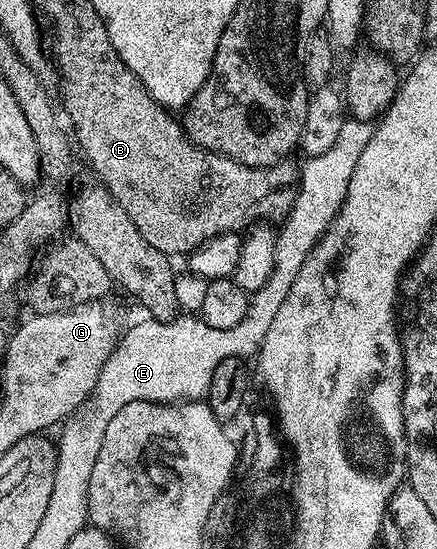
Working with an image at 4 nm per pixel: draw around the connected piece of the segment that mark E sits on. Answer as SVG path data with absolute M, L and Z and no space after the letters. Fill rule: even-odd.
M332 147L319 157L302 162L299 167L299 186L297 197L293 202L293 208L285 216L280 224L280 231L276 234L277 245L271 277L258 291L252 292L249 300L249 308L243 318L232 325L214 325L201 317L178 317L175 319L155 319L145 317L142 323L137 323L129 332L122 334L117 340L117 347L110 354L109 360L103 365L103 369L97 378L97 384L93 387L93 393L88 399L93 403L93 415L97 415L97 399L117 399L119 406L139 399L152 399L155 403L175 403L181 400L196 400L204 396L211 385L211 373L215 373L215 365L227 357L253 357L261 350L261 342L271 329L271 321L275 321L275 313L279 313L280 306L287 299L287 293L291 293L291 285L295 285L295 277L299 277L299 269L303 261L311 253L311 249L320 241L326 229L333 224L337 210L345 199L349 188L349 182L353 174L349 167L353 164L353 155L361 155L353 151L353 147Z

